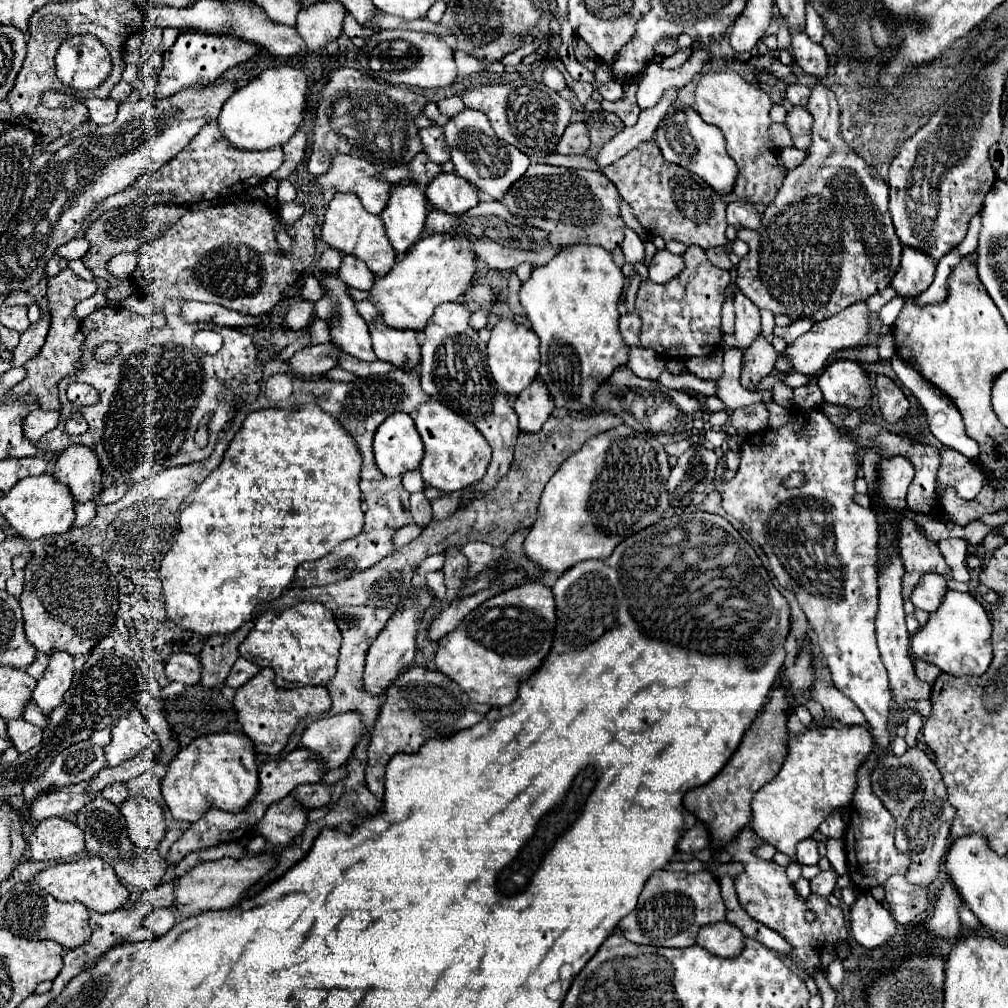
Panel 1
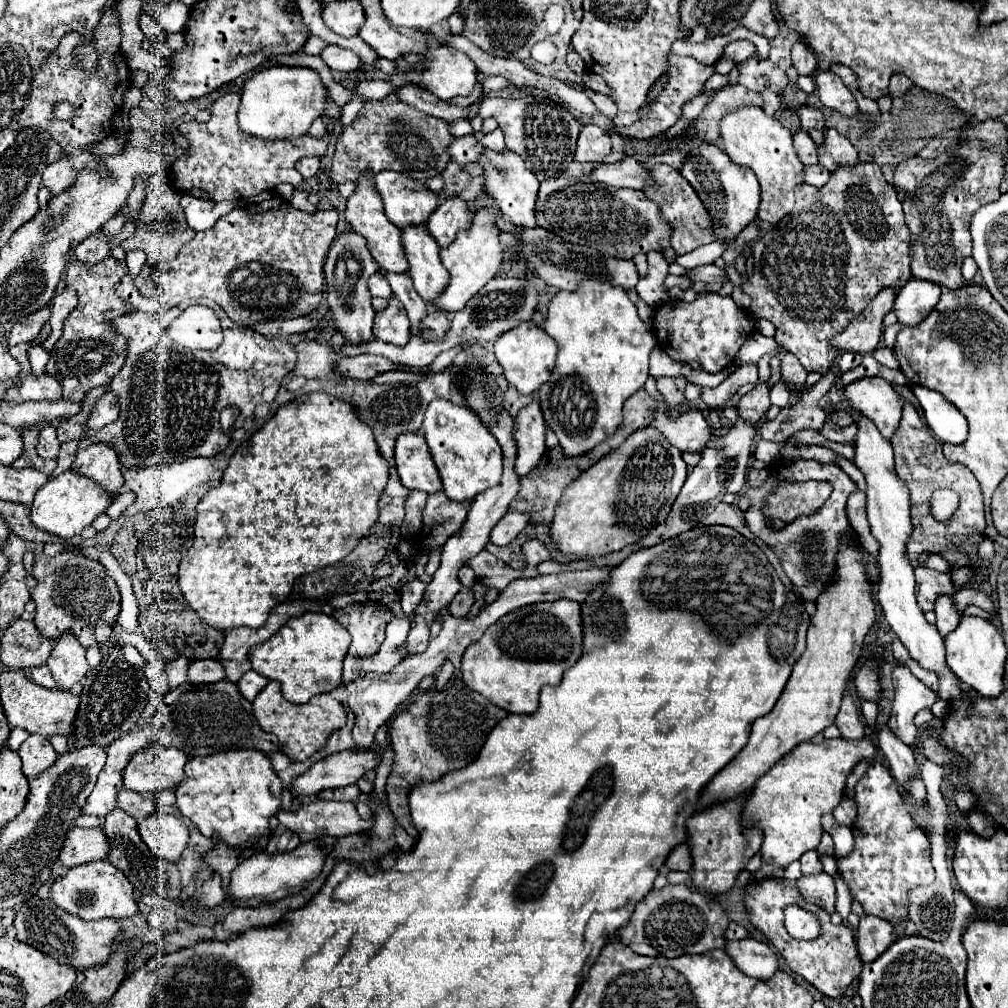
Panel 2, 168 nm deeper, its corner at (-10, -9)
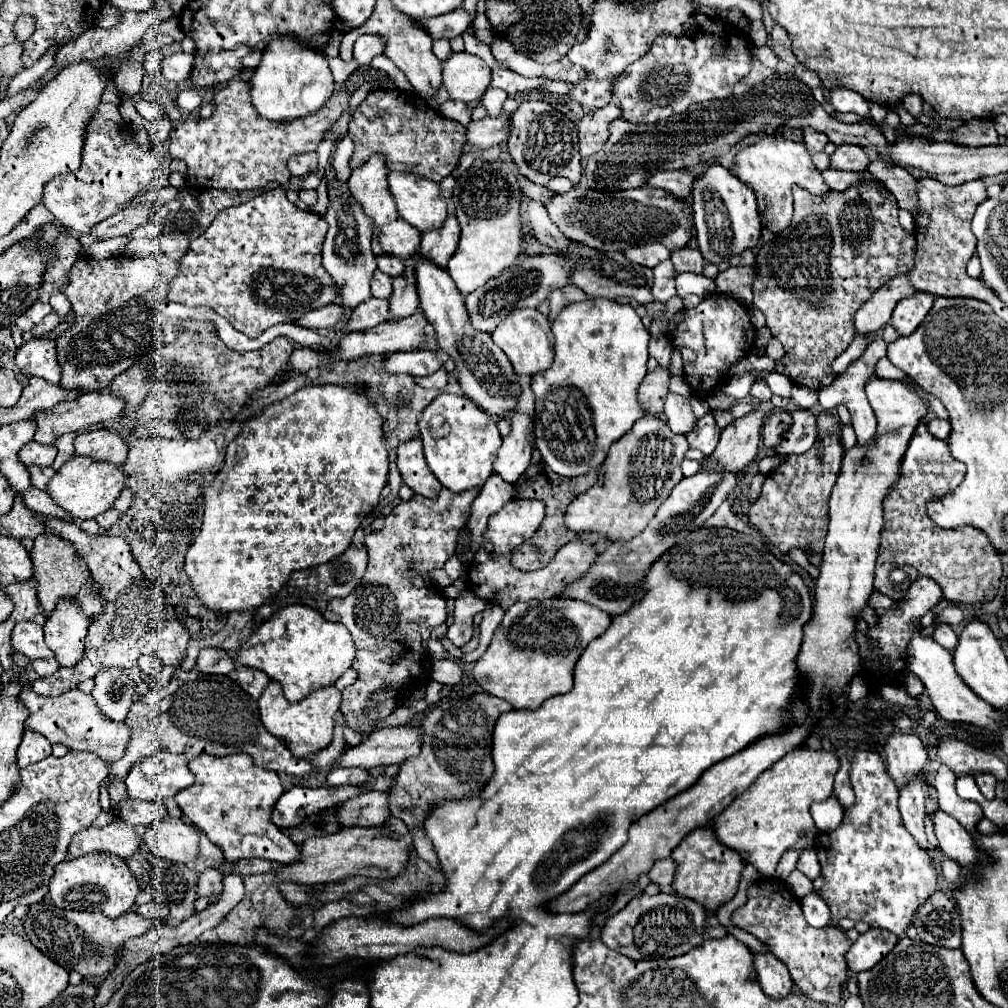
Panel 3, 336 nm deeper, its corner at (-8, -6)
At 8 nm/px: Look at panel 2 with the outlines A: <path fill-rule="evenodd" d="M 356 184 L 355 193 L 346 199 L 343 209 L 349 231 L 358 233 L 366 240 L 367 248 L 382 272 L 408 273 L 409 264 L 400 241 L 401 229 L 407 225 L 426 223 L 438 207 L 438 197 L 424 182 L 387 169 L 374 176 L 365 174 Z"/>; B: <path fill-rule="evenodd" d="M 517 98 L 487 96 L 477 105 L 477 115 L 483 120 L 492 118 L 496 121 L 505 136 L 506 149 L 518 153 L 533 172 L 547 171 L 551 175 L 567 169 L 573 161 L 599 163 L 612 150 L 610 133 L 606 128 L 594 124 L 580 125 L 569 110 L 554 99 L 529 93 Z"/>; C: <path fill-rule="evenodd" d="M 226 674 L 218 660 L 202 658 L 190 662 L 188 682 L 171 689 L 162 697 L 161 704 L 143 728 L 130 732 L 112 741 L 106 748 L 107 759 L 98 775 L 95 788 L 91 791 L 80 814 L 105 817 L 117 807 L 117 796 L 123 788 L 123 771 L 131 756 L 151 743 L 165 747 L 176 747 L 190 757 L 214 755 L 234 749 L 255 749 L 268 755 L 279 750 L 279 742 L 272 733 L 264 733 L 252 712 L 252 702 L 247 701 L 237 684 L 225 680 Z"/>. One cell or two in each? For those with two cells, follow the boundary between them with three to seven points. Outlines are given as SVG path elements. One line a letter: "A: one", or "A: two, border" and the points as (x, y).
A: two, border (374, 176), (373, 185), (379, 195), (384, 215), (400, 229)
B: two, border (582, 126), (578, 132), (575, 144), (574, 160)
C: two, border (224, 680), (199, 684), (188, 682)

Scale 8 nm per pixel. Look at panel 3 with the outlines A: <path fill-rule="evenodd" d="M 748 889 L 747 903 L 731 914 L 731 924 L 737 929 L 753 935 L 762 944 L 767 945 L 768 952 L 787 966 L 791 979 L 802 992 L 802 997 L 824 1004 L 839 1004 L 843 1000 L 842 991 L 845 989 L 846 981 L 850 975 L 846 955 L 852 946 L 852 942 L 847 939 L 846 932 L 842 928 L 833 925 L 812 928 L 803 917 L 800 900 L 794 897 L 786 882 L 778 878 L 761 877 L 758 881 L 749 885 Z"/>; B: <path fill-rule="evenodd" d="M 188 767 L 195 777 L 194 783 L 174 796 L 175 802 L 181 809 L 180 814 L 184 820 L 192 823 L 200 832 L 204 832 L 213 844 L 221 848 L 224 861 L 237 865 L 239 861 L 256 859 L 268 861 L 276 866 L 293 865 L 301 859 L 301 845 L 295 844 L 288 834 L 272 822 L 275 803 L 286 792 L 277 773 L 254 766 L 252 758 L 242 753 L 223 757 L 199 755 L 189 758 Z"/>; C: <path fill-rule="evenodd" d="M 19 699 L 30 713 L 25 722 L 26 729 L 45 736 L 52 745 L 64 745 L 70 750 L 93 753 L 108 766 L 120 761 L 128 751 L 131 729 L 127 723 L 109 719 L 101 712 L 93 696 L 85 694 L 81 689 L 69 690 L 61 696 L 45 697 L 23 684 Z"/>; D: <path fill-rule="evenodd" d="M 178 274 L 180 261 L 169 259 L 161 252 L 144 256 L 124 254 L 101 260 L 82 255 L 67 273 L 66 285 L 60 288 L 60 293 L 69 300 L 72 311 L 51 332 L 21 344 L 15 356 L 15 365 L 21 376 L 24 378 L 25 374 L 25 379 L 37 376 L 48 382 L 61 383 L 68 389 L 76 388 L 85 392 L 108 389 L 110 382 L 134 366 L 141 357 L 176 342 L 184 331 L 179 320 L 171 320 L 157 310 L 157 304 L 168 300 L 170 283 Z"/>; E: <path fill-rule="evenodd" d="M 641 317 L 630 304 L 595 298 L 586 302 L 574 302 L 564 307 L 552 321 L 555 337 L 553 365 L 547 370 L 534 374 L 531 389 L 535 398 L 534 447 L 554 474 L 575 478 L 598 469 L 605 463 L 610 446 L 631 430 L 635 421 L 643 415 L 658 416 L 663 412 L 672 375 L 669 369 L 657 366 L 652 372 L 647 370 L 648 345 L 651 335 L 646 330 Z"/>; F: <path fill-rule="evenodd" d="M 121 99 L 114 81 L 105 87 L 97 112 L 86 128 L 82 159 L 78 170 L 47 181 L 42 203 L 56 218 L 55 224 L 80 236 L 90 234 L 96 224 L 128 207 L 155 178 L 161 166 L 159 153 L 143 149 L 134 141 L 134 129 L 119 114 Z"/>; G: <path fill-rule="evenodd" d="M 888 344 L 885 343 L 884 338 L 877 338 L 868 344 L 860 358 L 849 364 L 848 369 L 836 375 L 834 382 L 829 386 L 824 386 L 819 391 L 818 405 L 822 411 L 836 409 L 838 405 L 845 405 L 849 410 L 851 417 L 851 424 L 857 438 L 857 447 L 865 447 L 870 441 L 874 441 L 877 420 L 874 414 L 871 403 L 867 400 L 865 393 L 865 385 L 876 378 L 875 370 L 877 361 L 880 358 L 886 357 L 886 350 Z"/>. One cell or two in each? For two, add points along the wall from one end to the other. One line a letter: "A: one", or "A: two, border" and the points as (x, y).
A: one
B: one
C: one
D: two, border (73, 311), (73, 325), (56, 341), (56, 358), (61, 368), (60, 382)
E: two, border (647, 371), (637, 388), (638, 401), (647, 413)
F: one
G: one

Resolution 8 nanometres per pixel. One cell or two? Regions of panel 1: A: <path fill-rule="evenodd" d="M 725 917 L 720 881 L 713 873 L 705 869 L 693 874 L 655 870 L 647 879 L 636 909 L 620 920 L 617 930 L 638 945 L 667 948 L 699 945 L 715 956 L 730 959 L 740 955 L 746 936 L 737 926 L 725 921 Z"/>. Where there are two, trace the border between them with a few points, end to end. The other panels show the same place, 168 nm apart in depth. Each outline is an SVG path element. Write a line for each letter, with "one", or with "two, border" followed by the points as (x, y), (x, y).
A: two, border (724, 921), (705, 925), (696, 935), (696, 944)

